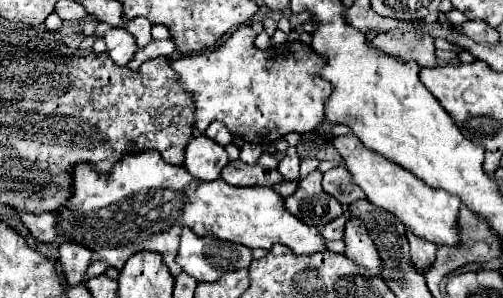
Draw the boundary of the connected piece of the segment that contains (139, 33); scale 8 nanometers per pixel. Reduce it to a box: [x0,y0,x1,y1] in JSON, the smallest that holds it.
[122,17,152,47]

